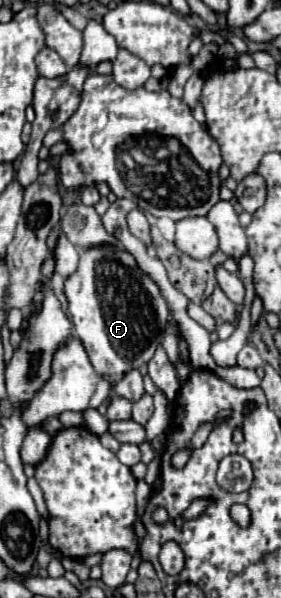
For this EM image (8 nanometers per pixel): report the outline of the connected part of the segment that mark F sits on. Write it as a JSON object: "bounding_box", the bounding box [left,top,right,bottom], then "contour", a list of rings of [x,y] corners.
{"bounding_box":[65,246,169,384],"contour":[[[99,246],[81,252],[79,268],[65,280],[65,296],[75,326],[75,336],[83,342],[97,374],[115,384],[125,372],[147,364],[159,336],[169,320],[169,308],[159,286],[137,266],[135,258],[119,246]]]}

